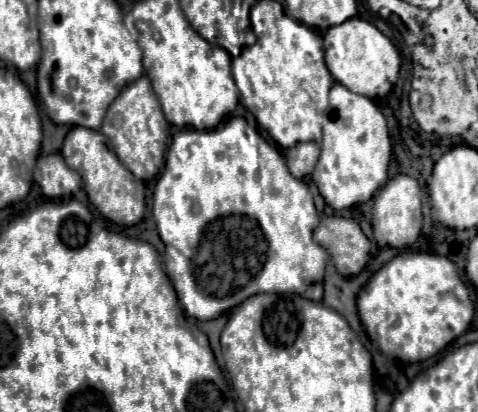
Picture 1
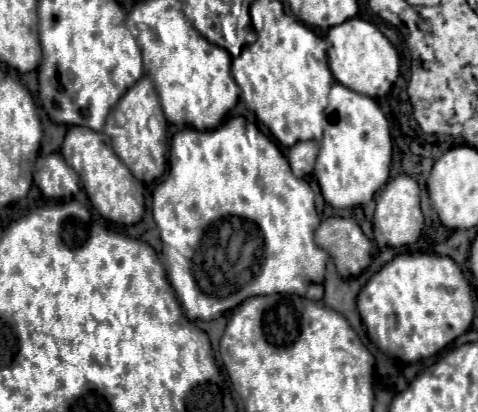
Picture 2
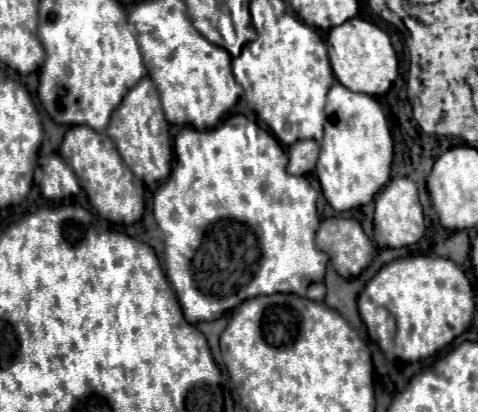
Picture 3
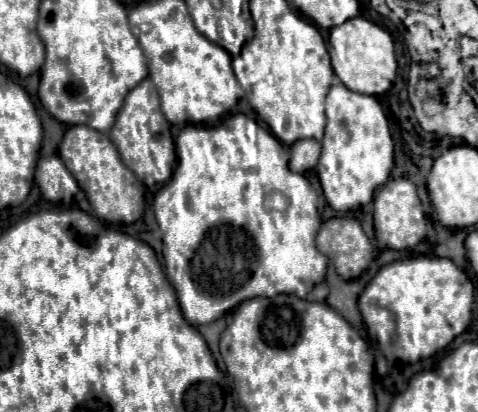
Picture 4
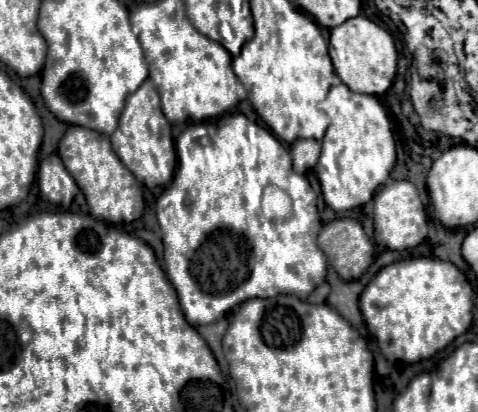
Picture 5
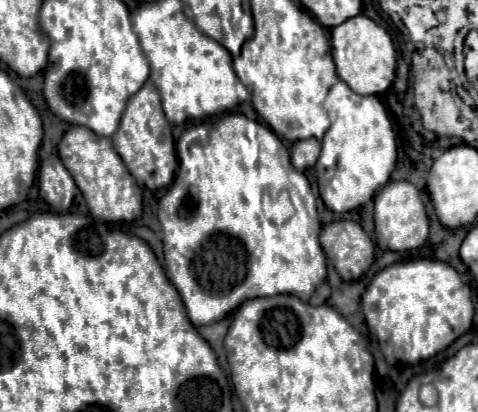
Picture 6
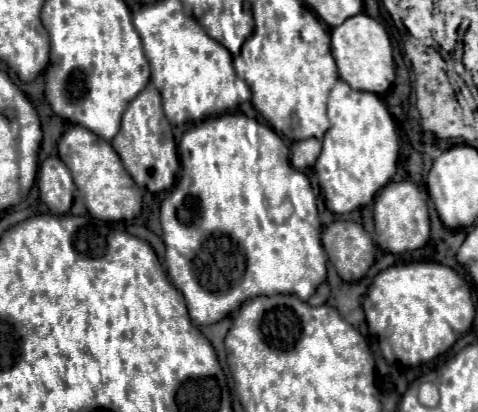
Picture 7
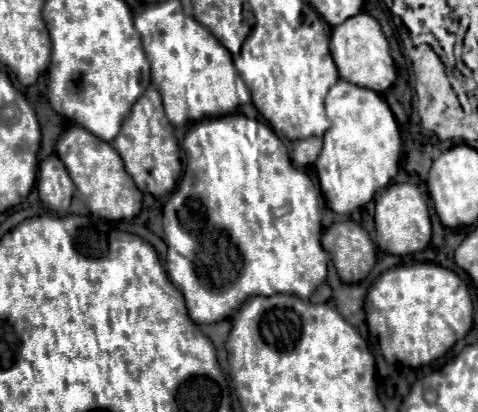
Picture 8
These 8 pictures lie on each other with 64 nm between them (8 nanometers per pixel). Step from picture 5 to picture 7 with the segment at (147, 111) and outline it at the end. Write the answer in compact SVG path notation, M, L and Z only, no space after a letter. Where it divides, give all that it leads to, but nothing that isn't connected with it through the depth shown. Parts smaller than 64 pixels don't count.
M148 84L146 90L140 92L130 102L128 110L122 116L122 128L112 138L112 146L122 158L126 172L134 178L134 182L140 188L151 193L161 193L172 189L176 182L176 174L180 170L180 160L178 160L178 150L176 150L174 136L172 136L172 128L162 110L160 92L152 84Z

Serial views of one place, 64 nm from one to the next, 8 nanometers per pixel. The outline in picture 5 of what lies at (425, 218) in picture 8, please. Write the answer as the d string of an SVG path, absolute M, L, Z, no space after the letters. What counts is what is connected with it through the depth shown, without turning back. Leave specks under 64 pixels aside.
M388 180L376 194L374 194L374 228L376 228L376 244L388 250L406 250L416 248L424 242L428 234L426 212L420 202L418 190L408 180Z

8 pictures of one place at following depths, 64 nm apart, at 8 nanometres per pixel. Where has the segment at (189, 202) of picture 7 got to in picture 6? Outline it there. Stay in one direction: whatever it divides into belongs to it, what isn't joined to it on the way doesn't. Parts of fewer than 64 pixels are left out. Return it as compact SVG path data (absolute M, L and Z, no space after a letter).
M224 114L218 118L220 120L216 120L216 122L202 122L198 126L192 126L180 136L180 140L176 144L176 152L180 158L180 170L178 170L178 176L176 176L174 184L170 186L168 194L158 204L158 220L162 224L162 234L164 234L166 274L168 274L170 282L176 286L176 290L180 292L180 296L186 304L188 318L194 326L204 326L204 324L222 320L226 314L230 314L234 308L238 308L240 302L244 302L248 298L294 294L300 300L308 302L308 298L316 290L316 286L326 280L326 256L318 242L318 234L320 234L322 226L320 226L317 213L317 197L312 192L308 178L302 172L296 172L296 168L292 168L286 146L270 128L262 126L256 120L246 118L244 114Z

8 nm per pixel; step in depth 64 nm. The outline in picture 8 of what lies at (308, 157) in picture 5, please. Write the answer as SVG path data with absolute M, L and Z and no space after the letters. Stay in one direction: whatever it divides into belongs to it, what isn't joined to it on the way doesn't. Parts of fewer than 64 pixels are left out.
M304 138L292 144L292 164L296 168L312 166L322 150L322 138Z

